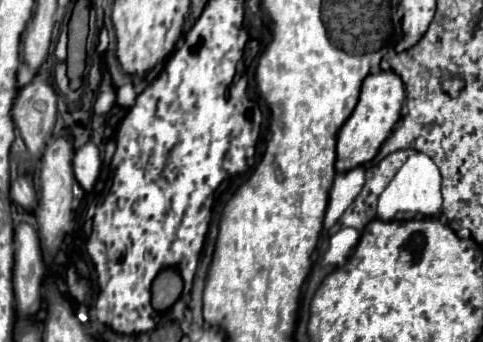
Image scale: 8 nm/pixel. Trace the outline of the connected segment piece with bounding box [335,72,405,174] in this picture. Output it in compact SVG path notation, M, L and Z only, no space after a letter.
M379 72L379 74L369 74L363 80L361 96L359 102L353 110L353 114L345 120L337 134L337 162L335 170L337 174L345 174L353 168L363 166L367 160L373 160L379 146L385 142L385 138L391 134L395 122L401 116L401 106L405 100L405 88L399 76L395 72Z

